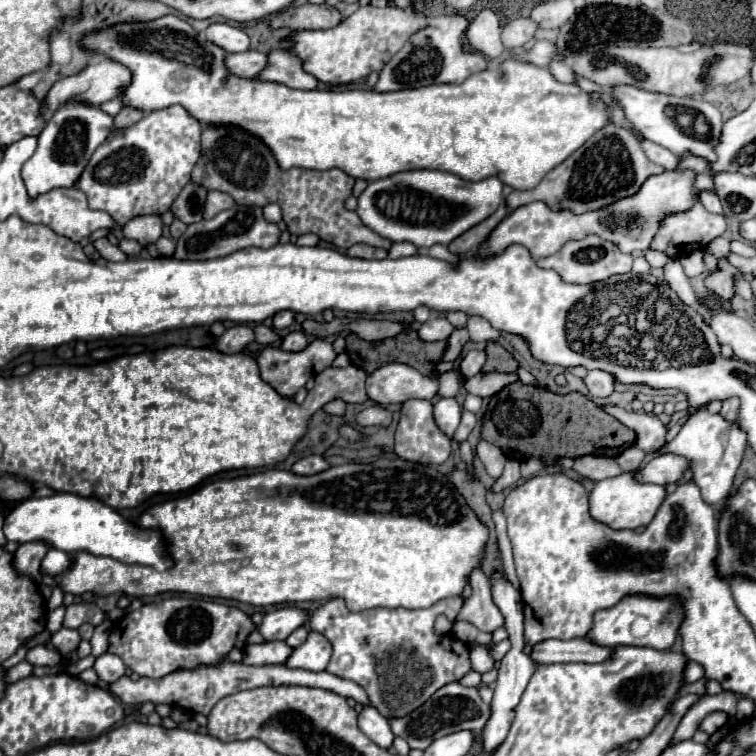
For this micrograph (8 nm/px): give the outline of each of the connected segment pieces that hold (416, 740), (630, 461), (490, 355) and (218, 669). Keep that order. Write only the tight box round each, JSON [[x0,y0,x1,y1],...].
[[391,682,489,750],[621,446,645,470],[485,342,517,372],[113,658,369,714]]

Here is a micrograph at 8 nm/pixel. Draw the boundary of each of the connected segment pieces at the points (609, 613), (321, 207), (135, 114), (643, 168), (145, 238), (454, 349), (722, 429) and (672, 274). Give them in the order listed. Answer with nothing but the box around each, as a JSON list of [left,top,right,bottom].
[[587,596,683,650],[191,124,391,250],[115,106,145,128],[505,124,665,214],[123,216,163,246],[443,328,467,362],[665,408,747,518],[663,258,695,304]]

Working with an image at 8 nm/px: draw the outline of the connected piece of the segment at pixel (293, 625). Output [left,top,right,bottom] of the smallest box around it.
[257,608,307,640]

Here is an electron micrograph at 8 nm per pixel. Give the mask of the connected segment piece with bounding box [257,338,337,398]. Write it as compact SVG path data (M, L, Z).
M315 338L305 350L301 352L283 352L279 348L271 348L267 346L261 356L257 358L257 364L259 364L259 370L261 370L261 378L271 384L281 396L295 396L299 388L303 388L307 384L307 380L311 380L313 376L317 376L321 370L329 368L335 360L335 350L331 346L329 340L323 340L323 338Z

